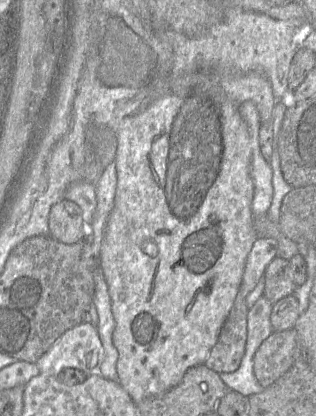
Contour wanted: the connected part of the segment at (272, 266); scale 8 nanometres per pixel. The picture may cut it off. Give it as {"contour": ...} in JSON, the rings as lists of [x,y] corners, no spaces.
{"contour":[[[276,256],[267,266],[264,275],[264,295],[272,304],[293,295],[297,286],[290,277],[289,261]]]}

